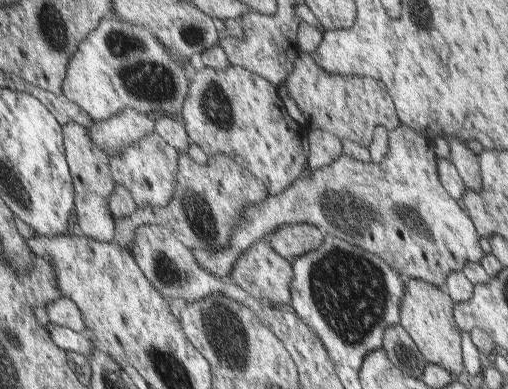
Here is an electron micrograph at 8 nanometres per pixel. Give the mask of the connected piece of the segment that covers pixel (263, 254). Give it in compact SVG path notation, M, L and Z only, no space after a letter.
M269 238L253 242L241 256L233 269L231 278L235 280L253 299L265 300L271 305L289 305L292 302L291 285L294 270L275 248L270 246Z

